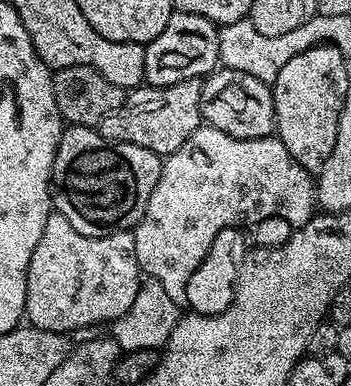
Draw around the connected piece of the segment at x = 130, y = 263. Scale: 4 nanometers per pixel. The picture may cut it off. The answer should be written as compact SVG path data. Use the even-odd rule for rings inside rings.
M51 211L48 222L44 222L44 234L40 234L36 250L32 250L26 275L24 316L35 328L63 334L105 320L112 322L136 302L139 283L133 231L115 230L101 236L80 234L68 218Z

